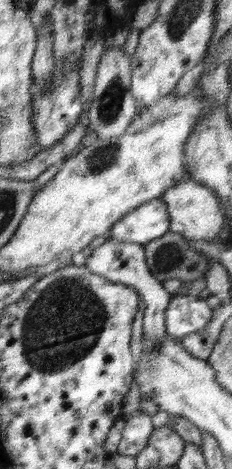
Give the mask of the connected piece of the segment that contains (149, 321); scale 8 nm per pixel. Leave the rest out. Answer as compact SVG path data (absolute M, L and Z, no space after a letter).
M109 237L101 246L93 250L91 256L87 257L85 266L89 271L92 271L92 273L100 274L102 277L107 278L108 281L134 287L139 292L139 295L141 295L143 301L145 301L143 338L150 344L155 345L167 337L165 312L173 296L163 288L161 282L157 281L157 279L149 273L145 261L144 244L133 243L132 241L117 241Z

